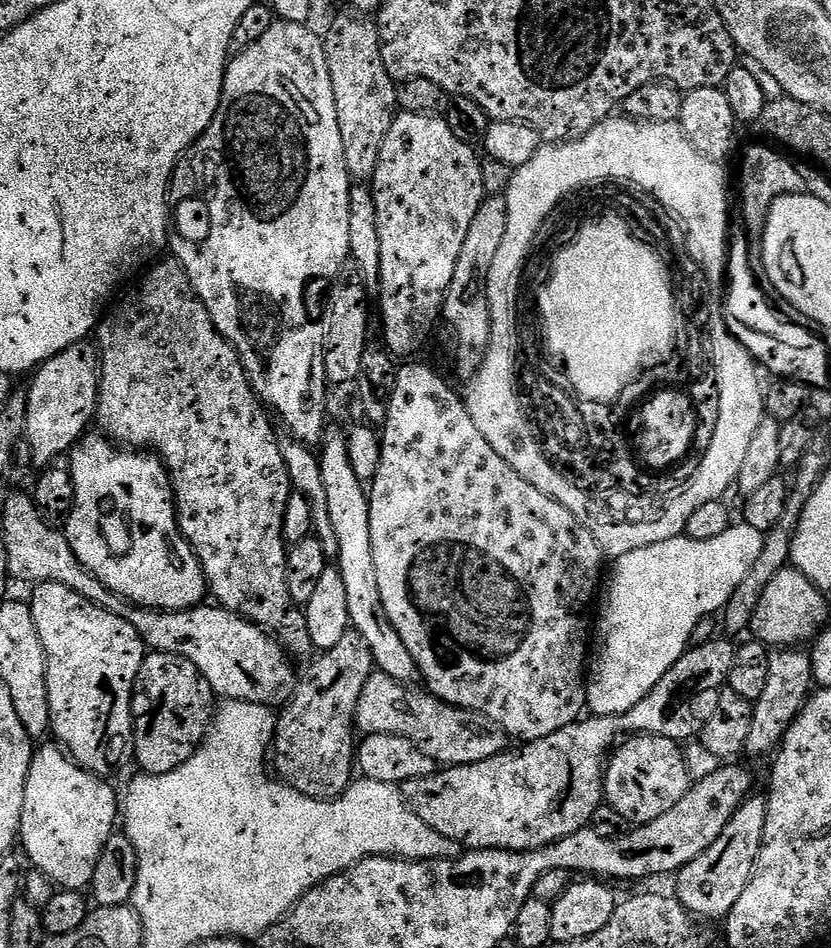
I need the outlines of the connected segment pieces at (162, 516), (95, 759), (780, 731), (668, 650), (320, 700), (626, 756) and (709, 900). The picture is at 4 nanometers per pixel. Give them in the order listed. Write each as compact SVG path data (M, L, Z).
M85 435L70 452L76 504L66 521L66 535L78 562L129 605L151 608L159 613L183 612L203 605L204 592L206 596L209 591L208 580L188 539L180 532L172 477L163 460L151 451L129 450L117 446L107 435L99 435Z
M38 584L31 591L30 607L34 614L34 626L38 626L38 638L42 638L48 659L51 731L56 731L55 739L85 772L93 772L101 778L112 778L134 756L132 692L134 696L140 667L146 655L144 639L127 618L82 598L64 584Z
M776 650L768 657L766 690L752 704L752 718L748 721L748 737L743 751L752 756L764 756L779 749L796 715L804 709L814 688L812 658L804 650Z
M740 522L738 526L730 526L722 534L705 540L695 540L686 534L675 536L666 542L651 544L638 550L630 550L630 554L615 557L612 568L612 581L608 584L608 613L604 616L604 624L608 627L608 637L604 644L612 648L604 656L604 665L600 672L608 676L612 668L624 672L619 688L616 684L591 685L588 693L587 711L593 716L621 716L626 710L638 706L660 679L682 658L692 644L694 626L702 618L719 613L728 605L729 600L738 590L742 578L750 574L750 566L758 562L758 554L762 554L765 533Z
M346 634L338 646L317 656L302 672L296 692L279 713L274 737L275 775L315 800L338 800L354 780L352 732L356 707L374 665L366 642L357 634Z
M636 734L623 743L607 761L604 798L606 804L629 825L648 824L654 818L662 818L666 810L674 810L674 806L682 802L690 787L688 761L681 745L670 738Z
M755 796L741 803L732 821L724 827L720 837L705 852L698 854L698 858L694 858L675 873L675 899L697 918L719 921L727 917L728 911L742 896L742 890L746 890L750 882L752 868L756 864L756 856L760 852L760 843L764 837L764 818L768 809L765 797Z

